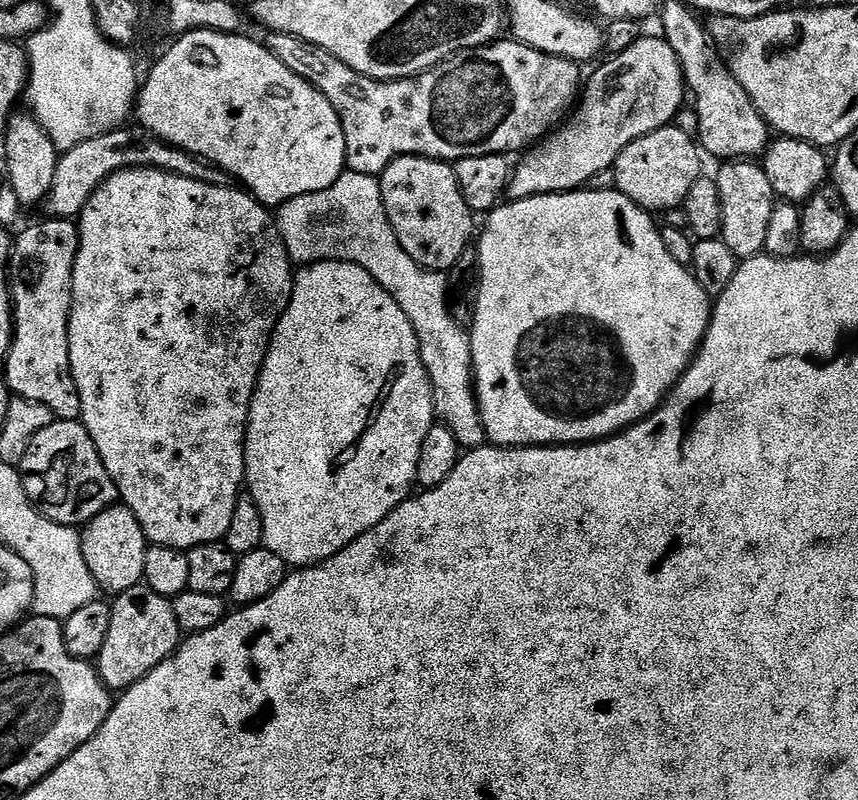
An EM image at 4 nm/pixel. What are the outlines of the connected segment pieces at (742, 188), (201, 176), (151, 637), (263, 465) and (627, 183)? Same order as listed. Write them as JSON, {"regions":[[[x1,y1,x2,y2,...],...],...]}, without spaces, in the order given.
{"regions":[[[745,158,729,160,719,167,720,173,714,176,718,194,722,198,722,230,719,239,730,248,737,261,743,262,764,252,770,214,774,212,778,198,774,194,774,186,770,186,770,178,766,178,766,170,759,163]],[[121,126,111,132,98,134,94,138,86,138,86,142,78,142,78,146,62,153,54,170,54,186,50,186,50,194,46,201,49,217,62,220,79,217,100,183,107,176,121,172,123,168,157,168,159,172,169,172,182,178,194,178,194,182,206,182,210,186,225,183,226,173,207,160,192,156,181,148,175,148,165,140,144,138,140,144,141,133,127,132,126,129,127,127]],[[137,586,119,593,111,601,110,630,106,633,106,642,102,645,94,667,100,680,113,693,134,686,150,670,154,670,166,658,170,658,182,643,182,633,169,597,154,594,147,586]],[[320,260,317,264,305,264,295,273,292,281,292,297,276,323,272,341,266,358,262,362,260,377,250,402,248,429,244,435,244,478,246,492,254,498,262,514,262,534,264,547,269,548,282,562,299,570,313,564,320,564,326,558,341,552,350,542,366,534,382,518,386,518,403,500,409,499,417,487,418,453,422,451,422,441,434,423,432,407,432,387,428,372,422,366,418,338,410,318,402,314,402,306,390,298,378,282,362,266,349,264,343,260]],[[669,126,646,134,618,154,614,165,616,174,615,191,630,198,639,208,649,213,667,213,669,209,683,205,690,186,702,175,700,168,701,149,693,137,687,136,681,128]]]}

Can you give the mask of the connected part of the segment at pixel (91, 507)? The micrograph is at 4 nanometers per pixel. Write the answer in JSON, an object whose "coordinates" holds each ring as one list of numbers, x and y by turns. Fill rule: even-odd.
{"coordinates":[[55,419,34,434,18,471,33,506,59,524,83,526,118,500,114,482,80,420]]}

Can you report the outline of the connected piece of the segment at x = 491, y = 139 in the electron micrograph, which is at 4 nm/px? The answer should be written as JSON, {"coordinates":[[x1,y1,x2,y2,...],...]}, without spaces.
{"coordinates":[[272,34,267,39,267,48,288,69,294,74,298,74,298,78,313,84,326,98,326,102,330,102,330,106,334,106,334,110,338,114,338,122,342,122,342,134,346,134,346,158,344,162,347,171,357,172,358,174,379,176,381,172,386,170,386,166,390,166,390,162,394,162,400,156,427,156,429,160,455,162,462,158,481,156,482,154,498,154,502,156,513,154,512,152,516,152,515,154,523,153,531,148,532,145,540,143,549,132,553,131,573,111,574,105,577,103,578,97,582,92,582,76,580,80,581,65,577,61,558,58,550,54,542,54,538,50,534,50,525,44,520,44,517,40,511,38,501,38,496,43,488,45,487,48,471,48,465,52,457,52,455,56,450,56,440,64,433,66,429,72,421,72,418,76,402,78,401,80,375,80,369,76,358,74,350,66,346,66,346,62,334,58,326,50,322,50,310,42,302,42,302,38]]}

